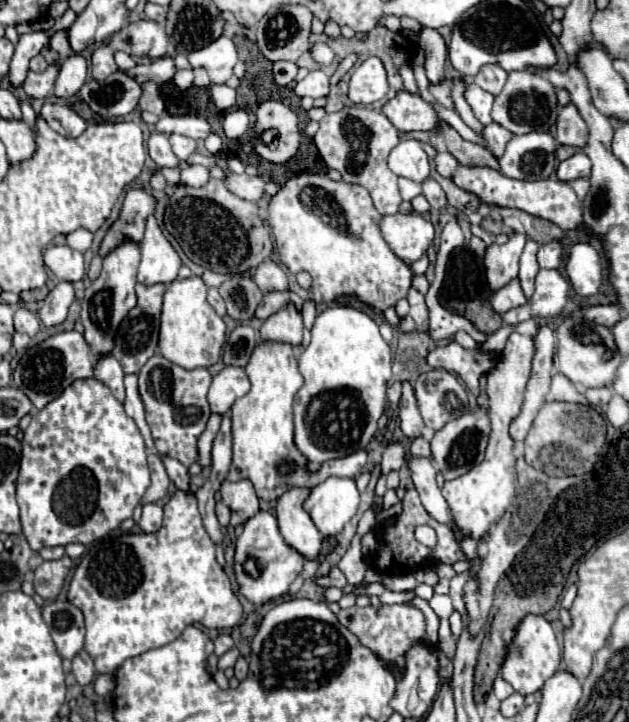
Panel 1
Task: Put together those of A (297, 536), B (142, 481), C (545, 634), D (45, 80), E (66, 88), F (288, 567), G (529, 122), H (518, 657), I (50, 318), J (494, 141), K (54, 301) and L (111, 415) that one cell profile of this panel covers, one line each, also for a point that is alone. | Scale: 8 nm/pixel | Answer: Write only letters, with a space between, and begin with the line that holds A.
A
B L
C H
D
E
F
G
I K
J

